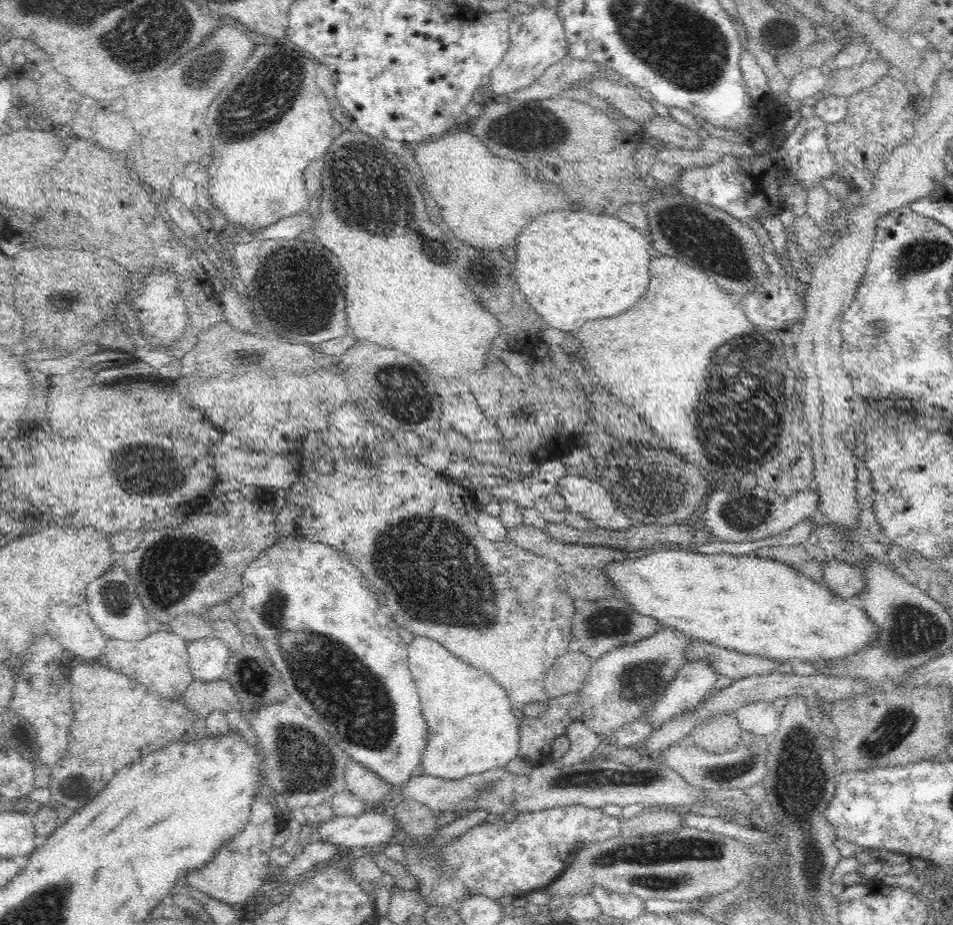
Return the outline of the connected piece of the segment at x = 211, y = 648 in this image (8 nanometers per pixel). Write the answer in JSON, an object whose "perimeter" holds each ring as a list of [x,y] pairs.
{"perimeter":[[[217,637],[187,641],[190,668],[194,678],[206,682],[222,679],[228,657],[228,645]]]}

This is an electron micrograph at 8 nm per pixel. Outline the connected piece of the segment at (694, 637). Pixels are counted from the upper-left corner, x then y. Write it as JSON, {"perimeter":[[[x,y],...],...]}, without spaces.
{"perimeter":[[[660,550],[653,552],[660,552],[660,554],[650,554],[650,556],[642,556],[641,558],[636,558],[636,560],[626,560],[626,562],[612,561],[605,566],[603,572],[613,582],[615,590],[618,590],[622,594],[622,598],[626,602],[632,604],[632,608],[636,612],[644,614],[644,616],[652,616],[660,624],[666,624],[666,627],[672,627],[683,632],[691,641],[706,640],[706,642],[714,646],[722,646],[722,648],[733,650],[740,654],[758,655],[769,658],[770,660],[780,661],[781,663],[792,662],[796,658],[800,658],[802,662],[806,663],[816,663],[820,662],[820,660],[826,662],[828,660],[836,661],[845,659],[859,653],[868,645],[873,645],[877,641],[877,626],[860,605],[847,602],[841,596],[832,592],[823,583],[818,583],[806,577],[800,572],[798,566],[786,565],[780,561],[767,559],[766,557],[758,557],[757,551],[744,555],[698,553],[696,551],[687,552],[683,550]]]}

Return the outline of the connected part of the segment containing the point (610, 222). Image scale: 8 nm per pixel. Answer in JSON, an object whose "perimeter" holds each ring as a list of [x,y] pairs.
{"perimeter":[[[548,212],[534,218],[518,236],[516,282],[528,304],[558,330],[578,330],[594,318],[632,308],[650,280],[650,242],[622,220],[591,212]]]}

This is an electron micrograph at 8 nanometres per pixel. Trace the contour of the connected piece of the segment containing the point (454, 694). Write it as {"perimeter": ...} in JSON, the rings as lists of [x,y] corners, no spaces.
{"perimeter":[[[414,636],[408,648],[408,662],[428,722],[422,774],[460,780],[468,775],[504,768],[518,757],[520,723],[514,716],[506,690],[490,674],[458,660],[438,642],[422,636]]]}

